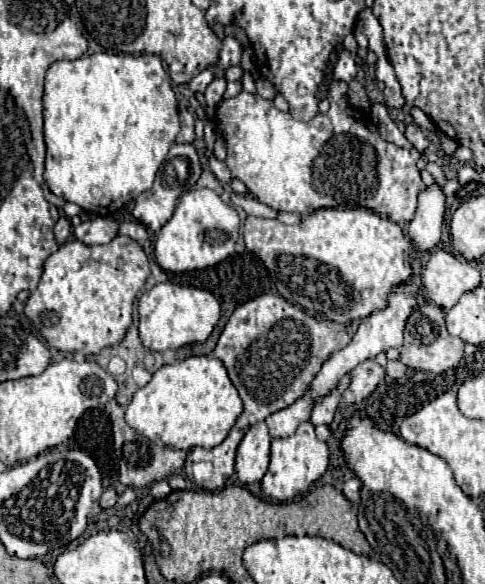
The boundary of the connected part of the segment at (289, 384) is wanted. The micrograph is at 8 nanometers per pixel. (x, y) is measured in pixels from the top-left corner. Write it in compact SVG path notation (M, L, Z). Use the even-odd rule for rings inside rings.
M265 293L239 305L229 317L213 353L227 367L229 377L243 401L243 413L221 445L209 451L195 447L187 455L187 477L203 489L223 489L227 479L235 473L235 451L245 429L299 399L319 371L319 365L323 365L331 353L337 353L349 341L349 325L311 317L301 307L295 307L279 295ZM199 463L209 463L209 467L205 467L205 471L197 471Z

